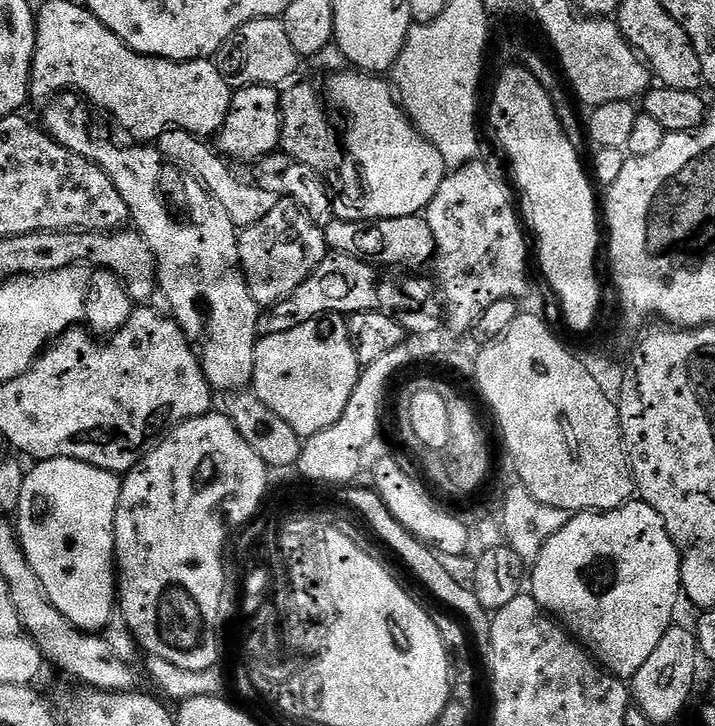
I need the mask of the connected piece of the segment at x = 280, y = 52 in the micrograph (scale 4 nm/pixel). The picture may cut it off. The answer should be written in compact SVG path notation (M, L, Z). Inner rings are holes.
M273 18L246 22L246 26L239 28L216 51L214 63L228 87L235 90L251 84L280 86L283 80L291 81L291 76L296 72L298 57L294 46L290 46L290 37L286 35L283 19Z

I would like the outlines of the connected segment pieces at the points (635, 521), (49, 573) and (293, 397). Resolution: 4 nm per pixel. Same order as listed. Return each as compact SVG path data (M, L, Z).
M629 502L620 508L609 512L577 512L566 522L564 526L549 538L542 546L540 556L534 561L530 568L530 594L540 604L545 612L553 617L559 618L566 625L567 631L573 637L578 638L579 643L607 671L621 678L631 678L638 674L638 670L650 659L650 654L658 647L663 635L668 628L674 624L672 615L676 612L676 603L682 600L682 589L680 587L680 552L674 546L670 534L664 525L664 519L654 511L649 504L643 502Z
M70 458L42 460L31 466L22 482L22 498L14 513L14 527L23 552L55 608L81 632L103 633L118 608L116 511L121 477Z
M328 314L302 326L294 326L294 330L263 337L256 346L256 365L251 387L256 396L266 402L274 414L278 414L278 418L290 422L292 429L301 438L307 438L338 422L354 388L358 386L361 371L362 365L356 353L356 345L352 342L348 320L340 314Z

